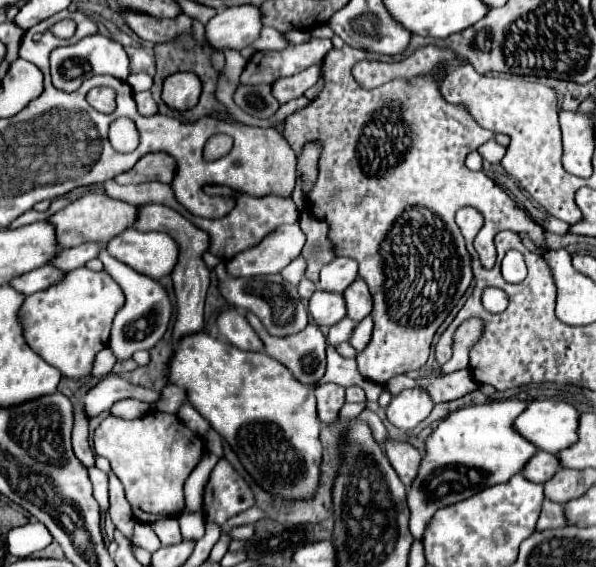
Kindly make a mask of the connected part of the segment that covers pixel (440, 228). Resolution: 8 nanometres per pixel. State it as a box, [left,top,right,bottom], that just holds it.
[284,45,547,385]

